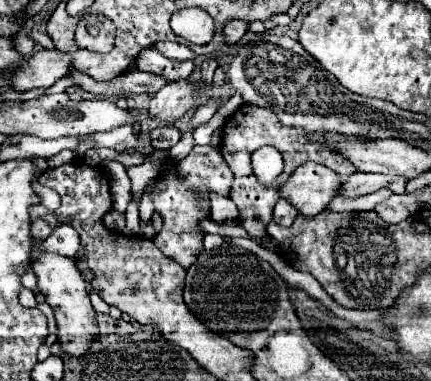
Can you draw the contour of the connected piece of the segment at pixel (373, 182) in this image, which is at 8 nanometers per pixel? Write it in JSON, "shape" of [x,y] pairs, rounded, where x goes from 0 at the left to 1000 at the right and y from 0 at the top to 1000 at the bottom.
{"shape":[[[819,451],[796,467],[791,509],[796,514],[842,514],[861,509],[884,493],[903,493],[916,509],[940,504],[944,467],[916,467],[916,462],[884,462],[884,457],[847,457],[847,451]]]}

